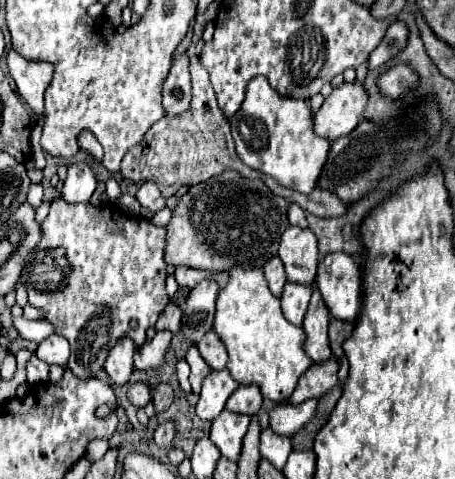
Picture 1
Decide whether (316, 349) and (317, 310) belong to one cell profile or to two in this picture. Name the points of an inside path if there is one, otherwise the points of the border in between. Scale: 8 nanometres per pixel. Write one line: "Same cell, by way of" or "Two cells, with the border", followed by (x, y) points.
Same cell, by way of (316, 330)

